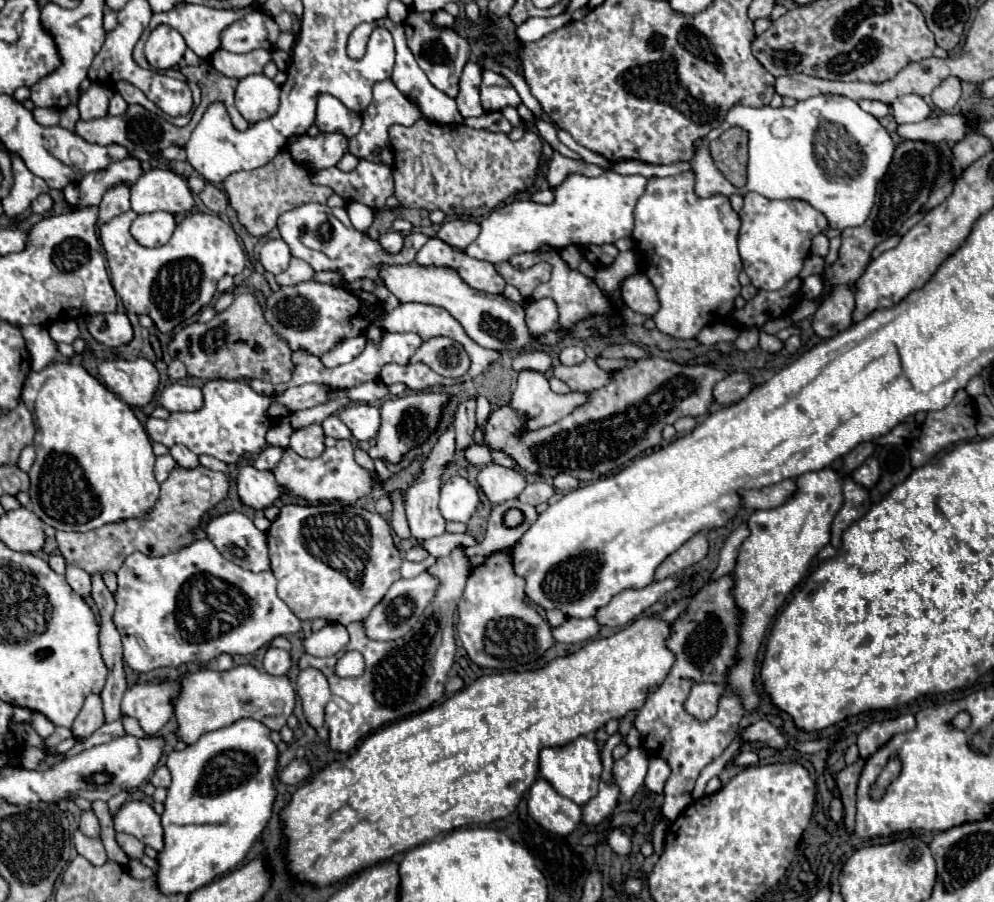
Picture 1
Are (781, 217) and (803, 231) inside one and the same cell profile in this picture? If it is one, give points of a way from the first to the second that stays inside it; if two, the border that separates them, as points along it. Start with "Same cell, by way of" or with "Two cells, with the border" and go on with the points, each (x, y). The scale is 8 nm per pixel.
Same cell, by way of (803, 229)

